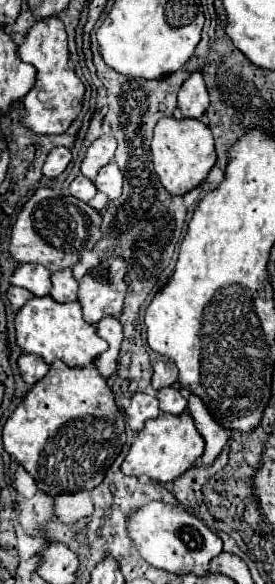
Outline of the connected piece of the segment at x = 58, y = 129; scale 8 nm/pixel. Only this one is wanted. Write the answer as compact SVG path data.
M56 16L36 20L34 26L28 30L26 40L18 46L16 54L22 62L30 62L38 70L32 92L26 94L20 102L24 126L34 134L62 134L80 114L84 98L84 86L74 74L74 70L68 66L68 44L64 24Z

